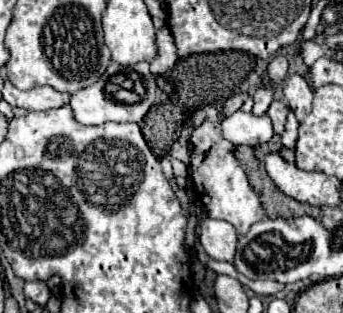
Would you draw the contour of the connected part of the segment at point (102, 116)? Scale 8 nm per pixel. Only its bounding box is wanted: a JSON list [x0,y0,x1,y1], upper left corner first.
[66,61,156,125]

